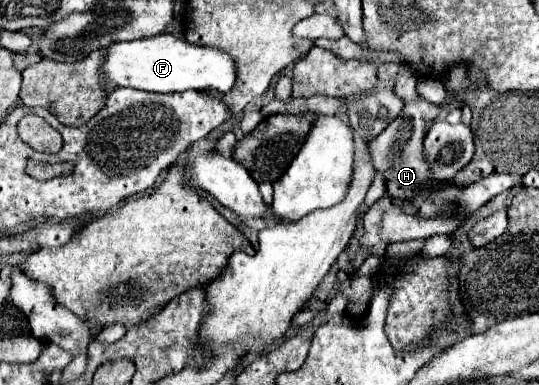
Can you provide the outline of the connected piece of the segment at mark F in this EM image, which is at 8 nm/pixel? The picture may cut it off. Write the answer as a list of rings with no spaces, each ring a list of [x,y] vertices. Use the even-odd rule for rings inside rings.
[[[158,34],[144,40],[108,46],[102,72],[116,86],[138,88],[146,92],[186,92],[206,88],[228,92],[236,82],[236,64],[226,52],[194,46],[182,38],[176,38],[174,34]]]

